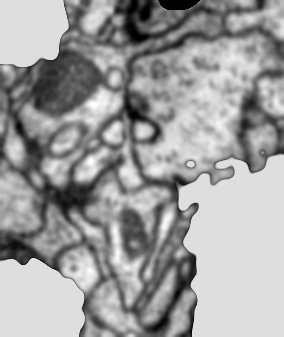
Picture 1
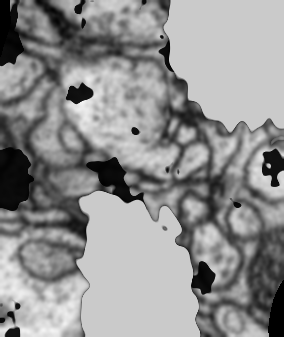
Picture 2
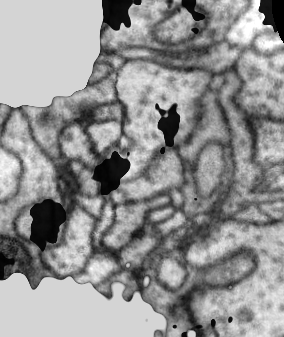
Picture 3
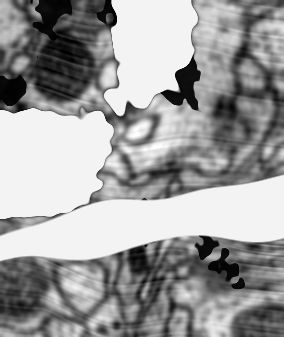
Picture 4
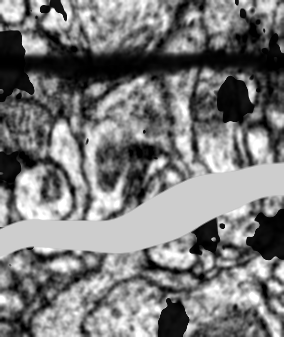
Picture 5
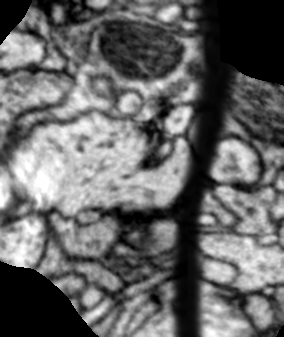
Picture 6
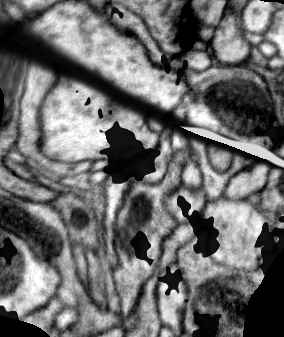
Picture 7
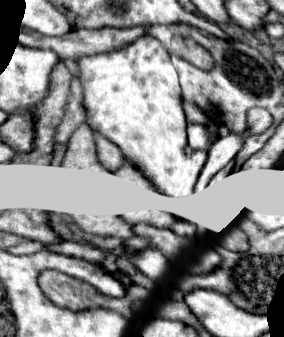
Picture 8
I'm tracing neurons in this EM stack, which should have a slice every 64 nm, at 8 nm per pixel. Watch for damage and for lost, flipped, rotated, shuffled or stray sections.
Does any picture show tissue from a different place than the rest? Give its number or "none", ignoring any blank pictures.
5

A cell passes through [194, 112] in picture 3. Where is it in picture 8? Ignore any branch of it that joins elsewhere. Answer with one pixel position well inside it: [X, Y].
[133, 97]

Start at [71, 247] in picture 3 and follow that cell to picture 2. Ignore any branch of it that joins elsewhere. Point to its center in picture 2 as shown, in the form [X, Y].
[219, 262]

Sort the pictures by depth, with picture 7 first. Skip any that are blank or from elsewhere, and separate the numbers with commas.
7, 1, 4, 6, 2, 8, 3

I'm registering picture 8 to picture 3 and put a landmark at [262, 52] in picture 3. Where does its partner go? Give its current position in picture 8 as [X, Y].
[32, 46]

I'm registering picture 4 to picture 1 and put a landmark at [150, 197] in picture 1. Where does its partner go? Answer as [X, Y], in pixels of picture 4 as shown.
[143, 188]

